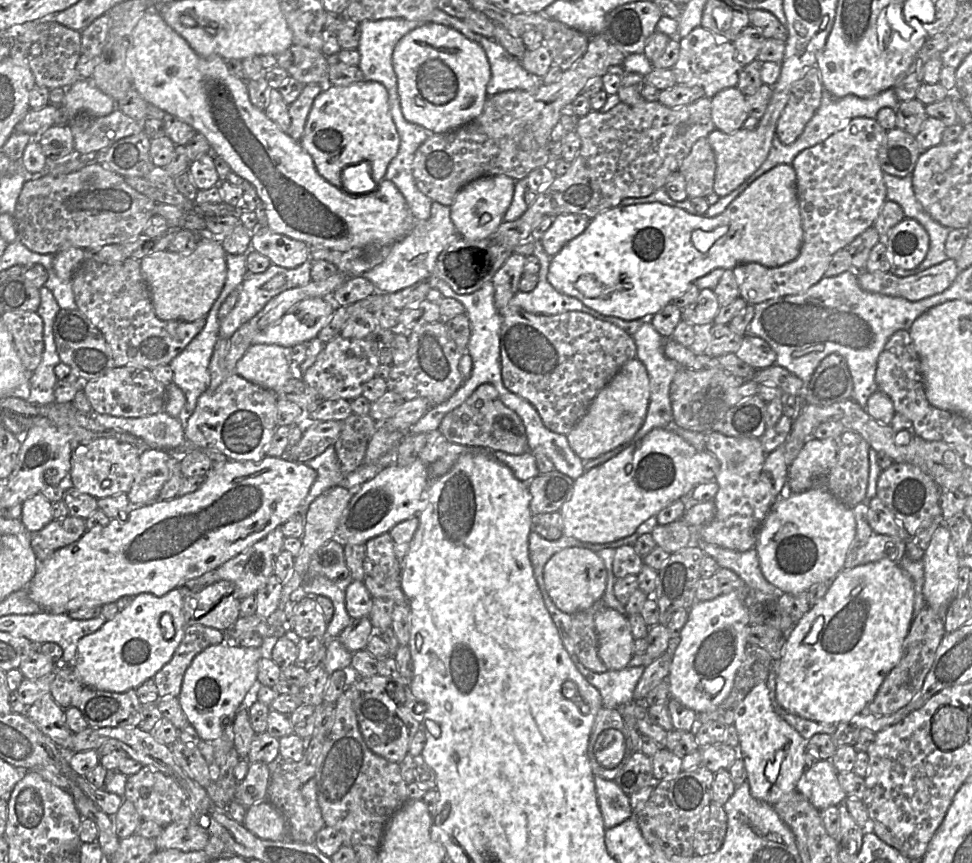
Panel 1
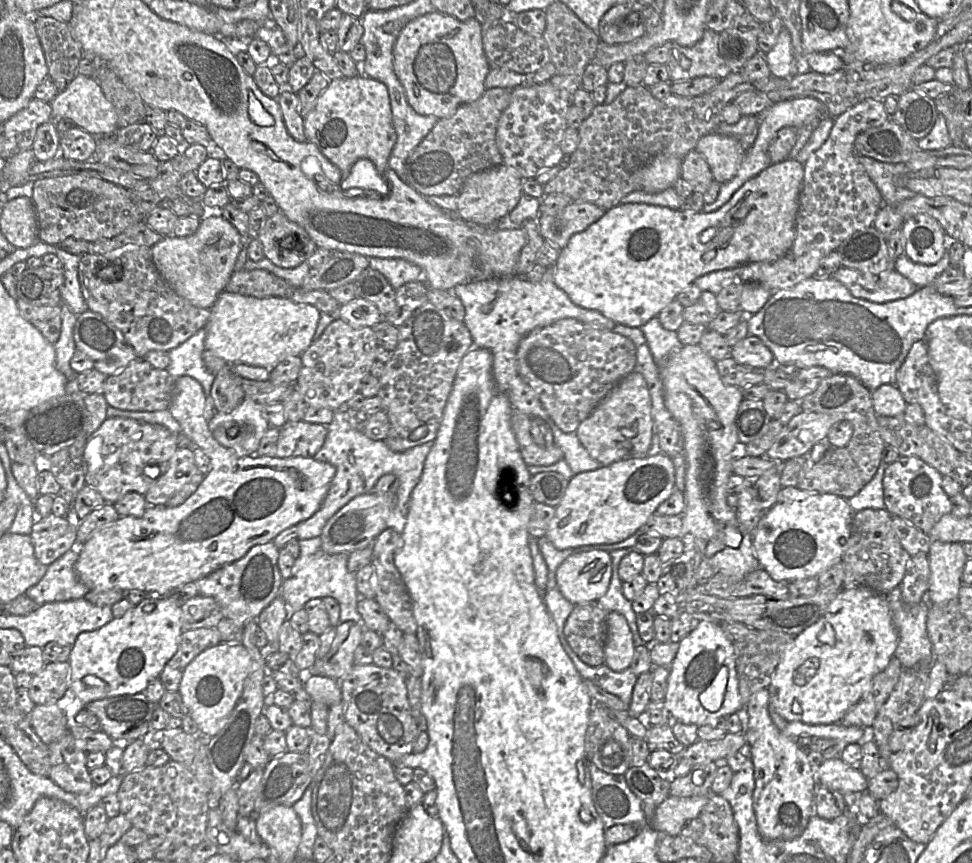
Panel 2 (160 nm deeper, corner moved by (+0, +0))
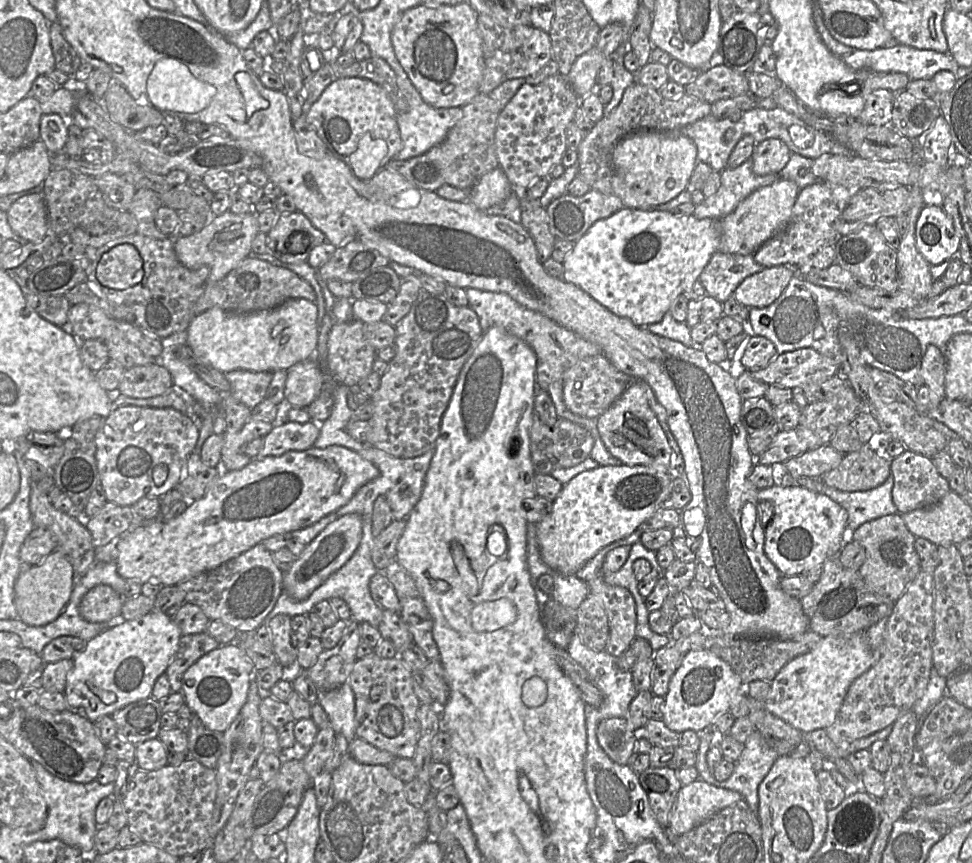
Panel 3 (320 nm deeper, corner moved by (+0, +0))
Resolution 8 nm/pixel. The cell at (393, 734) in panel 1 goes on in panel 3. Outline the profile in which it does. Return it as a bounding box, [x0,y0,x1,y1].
[348,652,420,759]

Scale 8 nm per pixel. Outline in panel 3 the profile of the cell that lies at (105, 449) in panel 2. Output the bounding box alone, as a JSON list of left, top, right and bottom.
[95,406,199,507]

